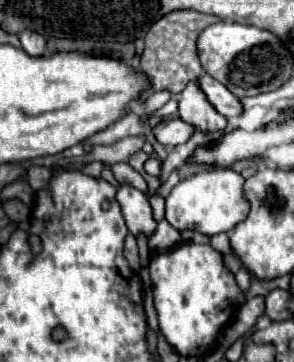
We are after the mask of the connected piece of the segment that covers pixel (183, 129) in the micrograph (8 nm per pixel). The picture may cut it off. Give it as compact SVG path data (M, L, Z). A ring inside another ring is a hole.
M169 118L169 120L163 120L159 122L155 128L153 128L153 134L157 138L159 144L163 146L179 146L179 144L185 144L191 134L195 132L195 126L189 126L187 122L181 122L181 118Z

